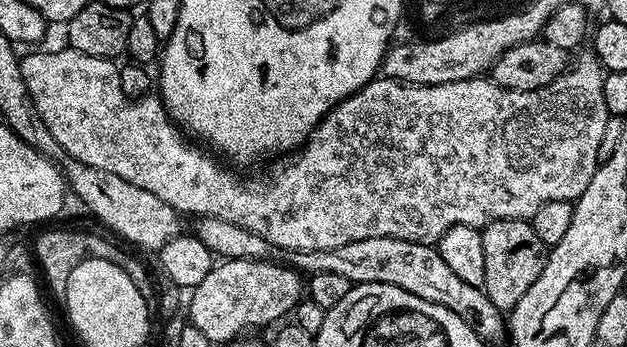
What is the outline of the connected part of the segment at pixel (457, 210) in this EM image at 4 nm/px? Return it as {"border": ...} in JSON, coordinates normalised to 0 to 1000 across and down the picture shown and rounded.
{"border":[[[112,135],[99,138],[88,141],[83,153],[49,153],[45,164],[38,161],[32,173],[30,202],[40,228],[40,251],[46,262],[59,331],[72,343],[72,366],[85,378],[85,401],[97,412],[97,424],[112,452],[142,481],[175,493],[179,504],[193,504],[193,516],[206,516],[212,539],[225,539],[230,550],[250,562],[250,573],[263,573],[263,585],[270,585],[270,597],[276,597],[289,620],[311,614],[313,628],[359,631],[359,643],[378,643],[378,654],[391,654],[416,677],[416,689],[429,689],[429,700],[461,723],[523,723],[526,715],[545,712],[576,689],[616,680],[624,689],[656,692],[659,700],[692,709],[703,689],[703,677],[710,677],[710,666],[716,666],[716,654],[724,648],[769,654],[783,637],[799,631],[844,631],[856,608],[856,597],[869,597],[869,585],[884,579],[915,585],[939,539],[939,516],[946,516],[949,490],[959,473],[955,458],[959,389],[965,389],[965,354],[971,329],[960,259],[965,202],[947,159],[935,159],[936,164],[927,167],[919,187],[915,179],[914,193],[906,196],[904,207],[896,210],[885,231],[885,280],[841,280],[841,291],[834,291],[834,314],[821,314],[821,337],[815,337],[815,349],[777,349],[777,303],[789,314],[789,280],[777,280],[777,268],[764,268],[764,245],[742,245],[737,233],[702,245],[644,245],[640,233],[606,219],[590,233],[581,256],[569,259],[561,280],[553,280],[533,314],[526,314],[509,352],[509,363],[496,380],[482,427],[458,458],[466,464],[442,478],[427,510],[400,510],[392,522],[391,513],[380,510],[373,499],[376,490],[357,473],[348,450],[338,447],[329,427],[300,403],[292,375],[268,337],[258,280],[252,274],[230,274],[214,285],[203,280],[199,262],[193,262],[190,187],[182,173],[155,170],[148,159],[129,159],[129,147]]]}

